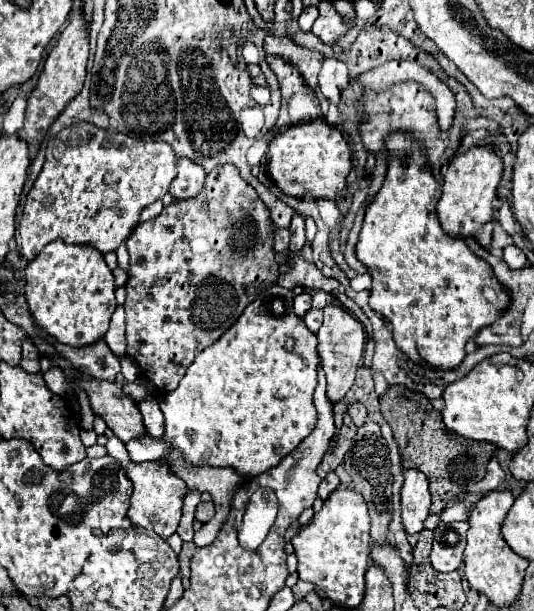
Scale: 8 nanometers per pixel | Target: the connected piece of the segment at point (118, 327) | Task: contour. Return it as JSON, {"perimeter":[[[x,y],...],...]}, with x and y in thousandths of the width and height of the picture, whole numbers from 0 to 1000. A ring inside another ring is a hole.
{"perimeter":[[[221,502],[206,525],[206,542],[195,550],[208,574],[221,584],[238,581],[236,542],[232,542],[232,502]]]}

